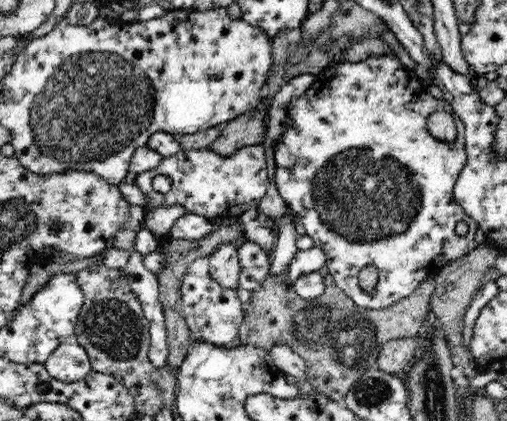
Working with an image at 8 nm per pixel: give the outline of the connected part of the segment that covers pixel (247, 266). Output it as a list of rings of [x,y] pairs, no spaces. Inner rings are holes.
[[[245,241],[237,250],[240,276],[239,288],[255,291],[270,274],[271,259],[268,254],[253,241]]]

